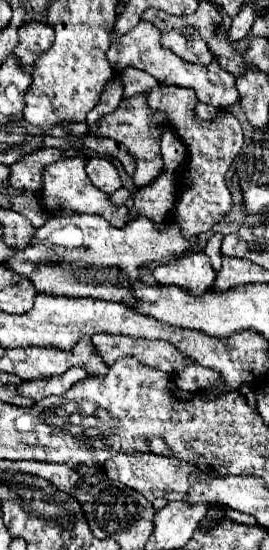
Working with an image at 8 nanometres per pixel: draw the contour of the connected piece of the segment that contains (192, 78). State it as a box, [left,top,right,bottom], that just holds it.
[107,20,239,108]

